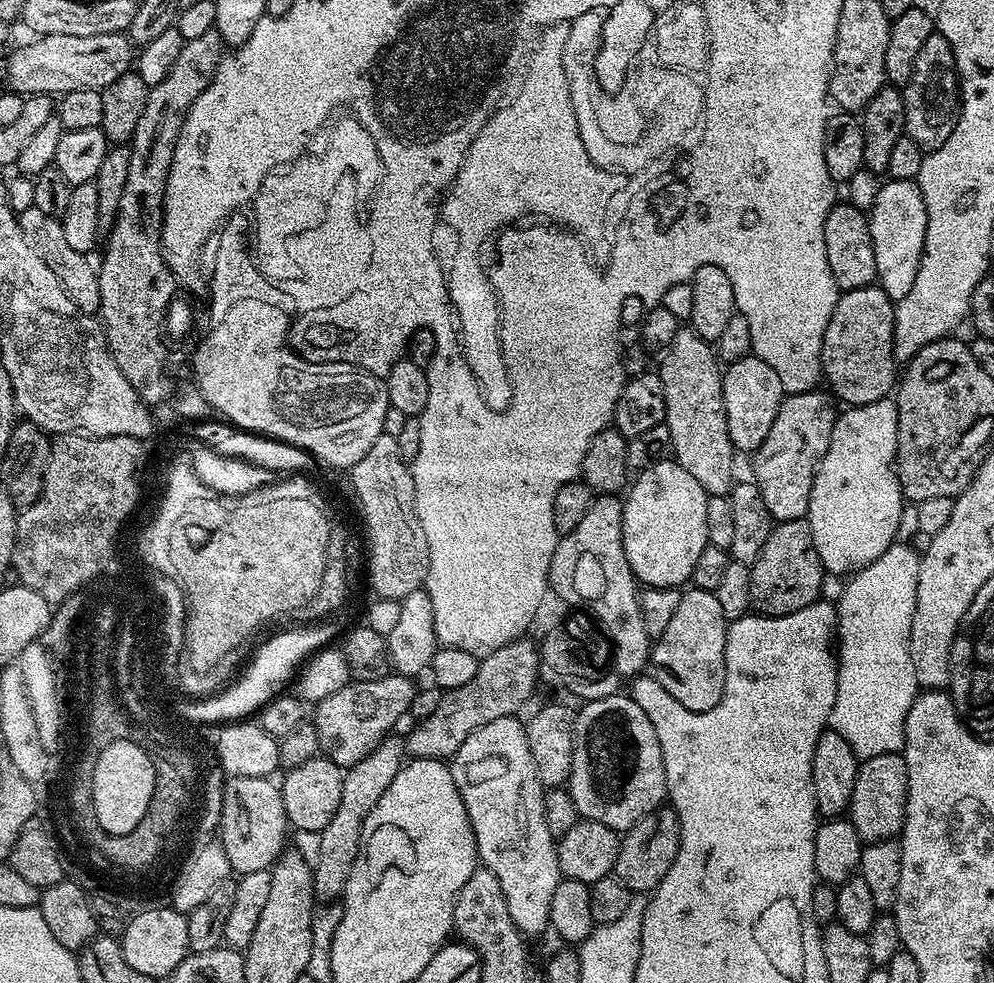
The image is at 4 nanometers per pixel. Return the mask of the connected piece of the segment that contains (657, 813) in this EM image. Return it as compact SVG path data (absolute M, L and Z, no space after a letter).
M671 806L658 807L650 814L646 814L641 818L633 828L629 828L627 832L623 833L614 875L617 876L633 894L651 894L655 892L657 886L662 882L662 878L666 878L666 874L670 870L670 866L674 862L674 858L678 854L679 849L680 819L678 818L678 814Z

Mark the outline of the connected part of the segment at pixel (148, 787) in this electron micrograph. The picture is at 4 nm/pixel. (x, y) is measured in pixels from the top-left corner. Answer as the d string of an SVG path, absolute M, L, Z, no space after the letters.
M120 741L112 744L104 756L100 756L100 768L96 768L95 794L98 796L100 824L110 826L135 825L145 817L155 788L153 760L147 757L146 750L133 741Z

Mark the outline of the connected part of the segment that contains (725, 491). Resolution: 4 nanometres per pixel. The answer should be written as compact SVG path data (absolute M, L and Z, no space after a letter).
M688 326L681 327L674 342L670 342L670 346L663 349L662 356L664 356L664 361L658 365L658 371L662 378L662 394L666 394L664 423L670 430L672 456L676 463L682 466L682 470L687 470L698 481L698 486L707 490L709 496L728 496L734 483L734 477L732 477L734 449L726 426L721 361L715 353L713 345L709 341L703 340Z

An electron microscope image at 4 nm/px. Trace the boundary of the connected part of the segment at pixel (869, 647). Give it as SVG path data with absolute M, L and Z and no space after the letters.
M897 542L890 545L877 560L870 562L870 566L855 573L845 588L845 581L831 574L825 575L820 587L820 595L825 601L836 600L841 595L840 605L836 608L836 628L834 624L834 636L838 641L838 694L834 698L830 728L850 742L850 750L860 760L900 752L904 746L906 714L910 714L910 706L918 694L914 658L910 658L910 630L916 609L920 558L919 551L915 552L910 545Z

